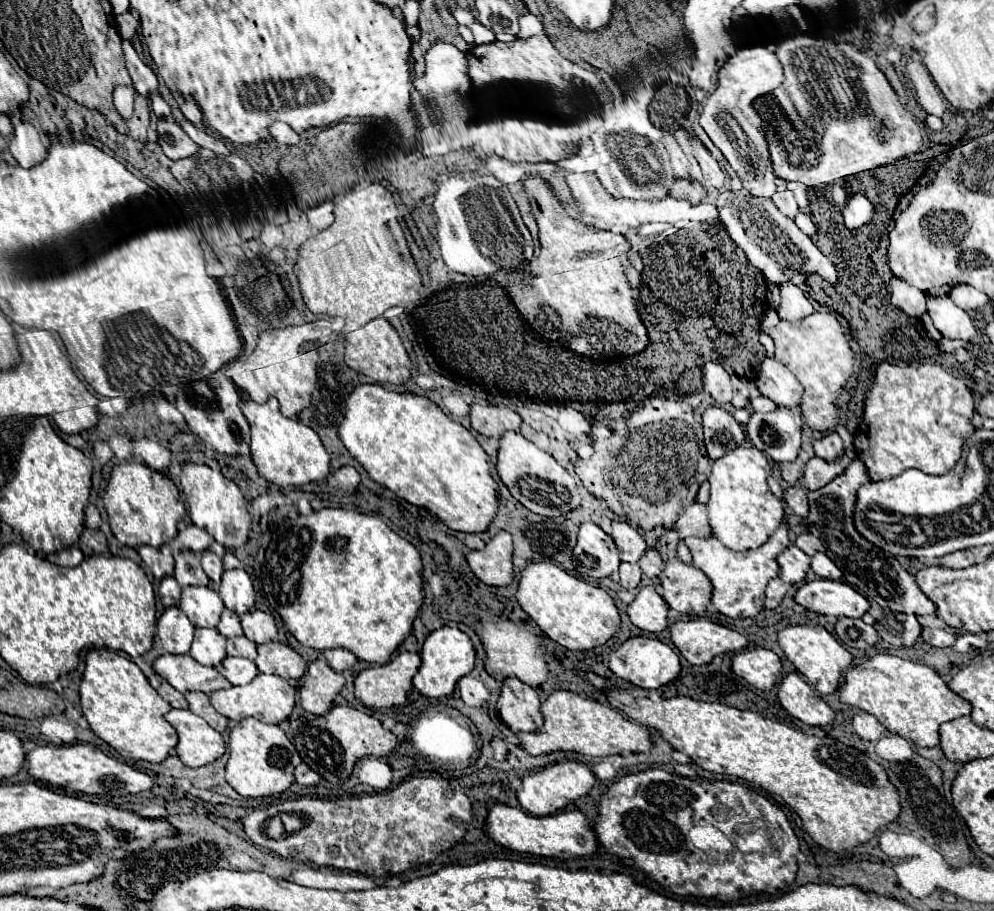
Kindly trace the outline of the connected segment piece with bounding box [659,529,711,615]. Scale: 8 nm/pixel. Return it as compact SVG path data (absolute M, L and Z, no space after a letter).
M675 529L665 531L659 543L665 543L663 551L667 551L667 567L659 575L663 587L661 597L675 611L703 615L711 601L711 581L703 571L675 559L675 547L679 543L679 533Z

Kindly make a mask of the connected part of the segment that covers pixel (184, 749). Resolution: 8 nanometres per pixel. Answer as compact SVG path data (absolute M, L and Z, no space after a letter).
M171 709L165 719L179 735L177 755L187 767L201 767L217 761L225 753L225 741L219 731L189 709Z

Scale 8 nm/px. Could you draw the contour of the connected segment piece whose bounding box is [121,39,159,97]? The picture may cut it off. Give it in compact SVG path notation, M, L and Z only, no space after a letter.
M121 39L121 47L123 47L123 53L125 53L125 61L127 61L127 69L129 69L129 75L133 79L133 87L139 95L147 97L151 95L155 89L157 89L157 77L155 73L137 57L135 49L131 47L131 43L127 39Z

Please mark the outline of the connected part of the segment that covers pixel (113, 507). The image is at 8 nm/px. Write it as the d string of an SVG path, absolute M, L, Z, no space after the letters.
M119 463L113 467L103 505L117 541L133 549L141 545L159 547L173 541L177 535L177 521L185 515L185 505L179 499L175 483L143 463Z

